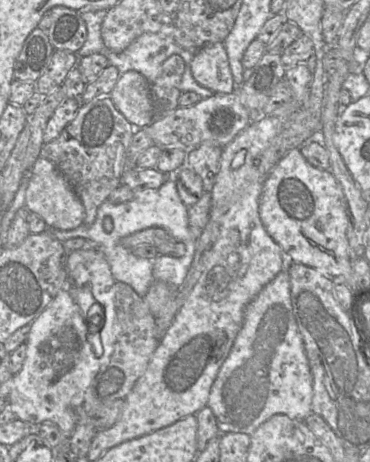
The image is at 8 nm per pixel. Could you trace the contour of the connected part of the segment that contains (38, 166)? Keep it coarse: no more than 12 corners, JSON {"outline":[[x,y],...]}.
{"outline":[[43,157],[29,172],[25,206],[48,228],[83,225],[81,200]]}

